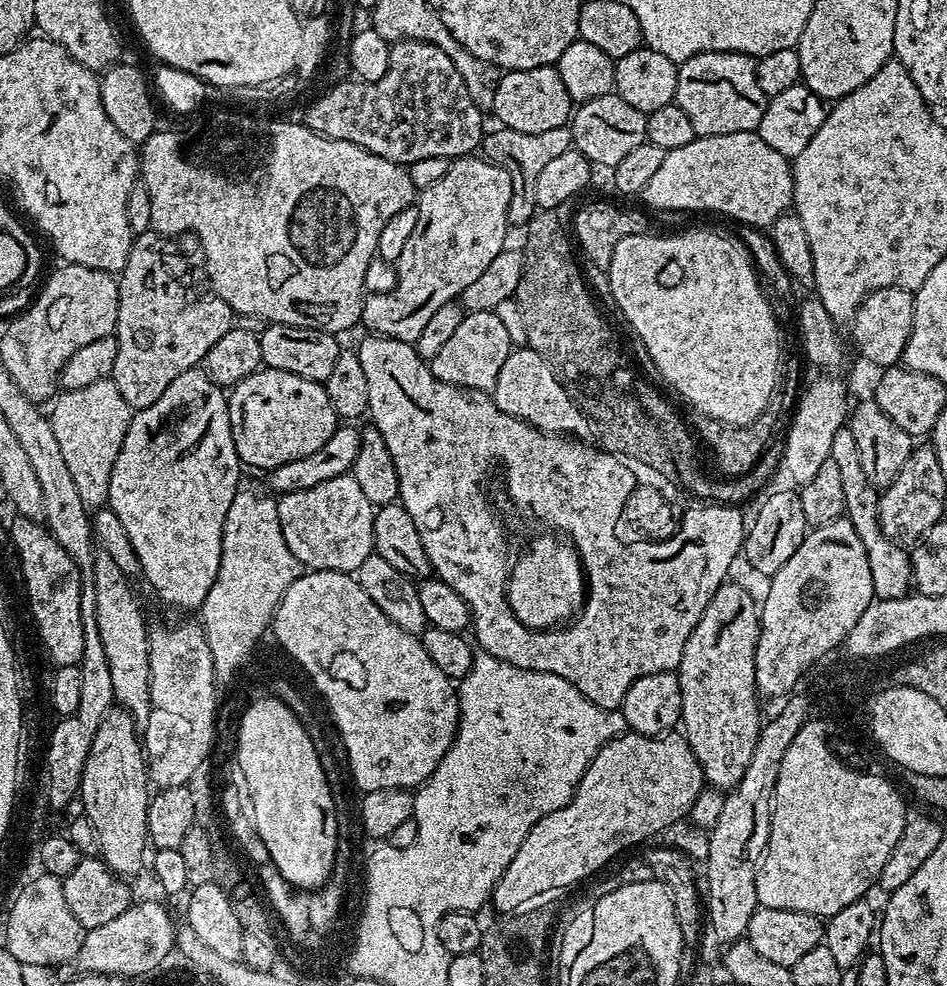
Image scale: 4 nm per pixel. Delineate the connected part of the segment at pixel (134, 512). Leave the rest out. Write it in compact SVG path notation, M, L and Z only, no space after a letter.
M197 366L178 374L170 386L162 393L162 398L154 402L154 406L139 409L133 415L126 430L126 438L122 442L122 450L118 450L118 458L114 458L114 470L110 470L110 490L108 491L107 507L118 514L118 522L122 522L122 530L126 530L126 538L130 538L130 546L136 552L140 563L139 575L165 600L176 608L192 608L198 610L210 590L214 586L214 578L218 578L218 562L222 558L222 526L226 522L226 514L230 511L230 502L234 502L236 487L242 479L242 465L232 437L230 426L230 410L225 389L208 376L203 367Z

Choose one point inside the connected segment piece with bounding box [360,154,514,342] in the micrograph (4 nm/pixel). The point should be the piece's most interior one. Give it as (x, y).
(462, 222)

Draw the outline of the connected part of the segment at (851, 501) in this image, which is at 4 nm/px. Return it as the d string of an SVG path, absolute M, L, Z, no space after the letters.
M848 426L840 428L830 442L830 458L838 462L838 471L842 477L842 490L846 493L844 511L846 519L854 526L858 538L866 546L866 558L870 562L870 579L874 581L874 597L878 600L902 598L909 595L912 578L912 558L904 552L897 541L892 540L880 525L880 498L875 487L871 487L860 465L858 446L854 434Z

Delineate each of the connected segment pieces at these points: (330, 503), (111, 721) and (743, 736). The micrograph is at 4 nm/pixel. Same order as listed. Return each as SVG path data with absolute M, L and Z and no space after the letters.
M352 475L330 478L330 482L318 482L318 486L310 486L310 490L286 492L279 497L276 509L278 522L282 522L282 538L286 538L286 546L290 546L290 554L298 558L305 569L318 572L355 573L366 558L373 555L374 549L374 505L362 494L358 482Z
M109 710L94 734L94 742L90 742L78 800L84 803L83 815L88 817L94 830L98 830L100 856L121 878L132 878L143 864L145 867L146 853L150 848L146 826L149 799L148 761L138 725L129 712Z
M732 583L721 584L714 598L710 598L702 618L698 618L698 626L694 626L686 642L686 650L682 650L682 662L678 669L682 690L682 735L690 750L694 750L694 758L698 758L698 766L702 766L702 774L709 789L735 788L742 774L746 774L746 766L750 766L754 742L758 742L762 723L754 670L756 643L760 637L758 604L752 601L751 594L742 585Z

